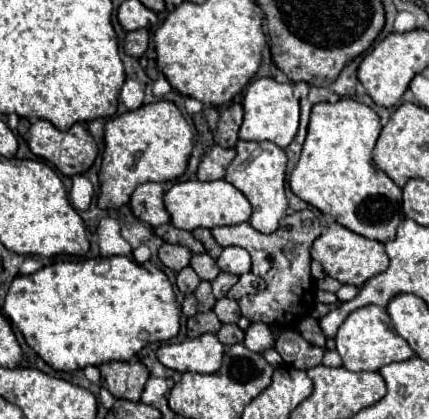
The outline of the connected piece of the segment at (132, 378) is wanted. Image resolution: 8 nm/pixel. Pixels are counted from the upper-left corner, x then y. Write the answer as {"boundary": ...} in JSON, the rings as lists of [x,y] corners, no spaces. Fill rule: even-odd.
{"boundary":[[[135,359],[135,361],[111,361],[99,365],[101,371],[101,387],[105,387],[113,397],[127,399],[127,401],[139,401],[145,381],[149,379],[147,367]]]}

